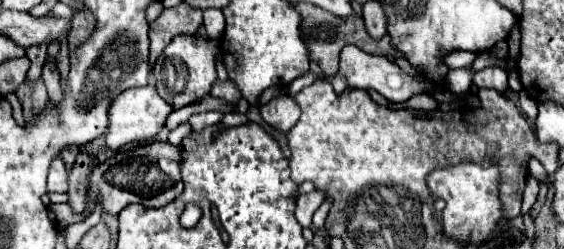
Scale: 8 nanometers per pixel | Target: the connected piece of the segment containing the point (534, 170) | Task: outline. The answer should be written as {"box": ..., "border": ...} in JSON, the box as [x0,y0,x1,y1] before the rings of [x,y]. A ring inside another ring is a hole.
{"box":[528,159,548,184],"border":[[[529,159],[528,161],[528,168],[531,175],[541,181],[542,183],[546,184],[548,174],[542,164],[537,159]]]}

